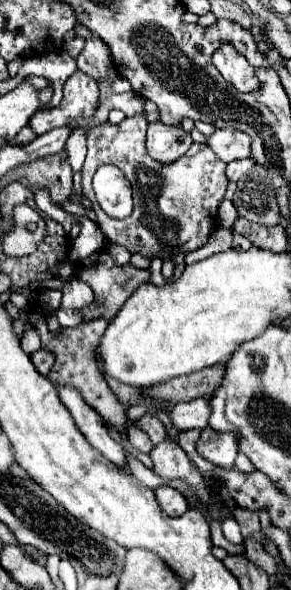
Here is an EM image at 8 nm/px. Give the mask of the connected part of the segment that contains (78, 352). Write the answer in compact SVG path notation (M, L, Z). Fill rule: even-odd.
M42 319L42 321L36 325L36 329L38 329L40 335L42 335L42 347L44 347L44 349L50 349L50 351L56 355L56 363L54 363L54 367L52 367L52 371L50 371L50 381L52 381L54 385L64 385L64 383L68 383L68 385L76 387L76 389L82 393L82 397L86 399L86 403L88 403L90 407L94 407L94 409L100 413L102 419L106 419L108 427L112 427L112 429L116 429L116 431L122 433L122 431L126 431L126 427L130 425L128 419L126 419L126 409L124 409L124 405L118 403L116 395L110 391L108 383L104 381L104 377L102 377L102 373L98 371L98 365L96 365L96 349L98 349L100 337L102 337L104 331L106 331L106 325L108 325L108 323L106 323L104 319L94 319L94 321L82 323L82 325L78 325L78 327L62 329L60 335L52 335L52 333L48 331L48 327L46 327L46 321Z

